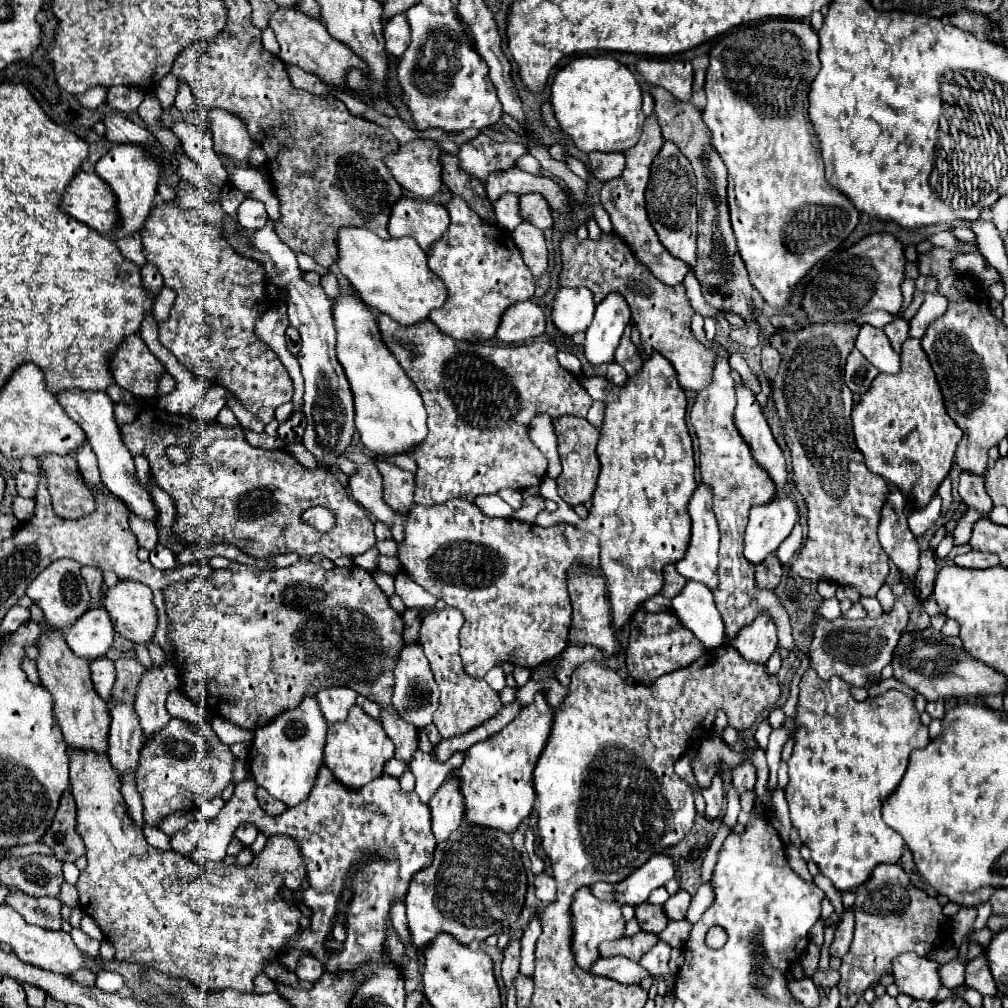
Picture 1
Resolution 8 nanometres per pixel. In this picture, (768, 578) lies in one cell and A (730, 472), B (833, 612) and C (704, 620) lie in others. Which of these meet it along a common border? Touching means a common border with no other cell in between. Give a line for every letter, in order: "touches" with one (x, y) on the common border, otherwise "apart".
A: touches (756, 581)
B: apart
C: apart

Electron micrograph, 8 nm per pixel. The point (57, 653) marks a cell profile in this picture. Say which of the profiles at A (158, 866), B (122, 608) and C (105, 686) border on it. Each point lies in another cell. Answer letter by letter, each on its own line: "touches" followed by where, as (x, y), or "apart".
A: touches (88, 752)
B: apart
C: touches (93, 684)

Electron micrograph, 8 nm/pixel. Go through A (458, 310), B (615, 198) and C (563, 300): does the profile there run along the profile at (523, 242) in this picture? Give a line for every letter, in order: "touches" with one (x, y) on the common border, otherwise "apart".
A: touches (521, 254)
B: apart
C: apart

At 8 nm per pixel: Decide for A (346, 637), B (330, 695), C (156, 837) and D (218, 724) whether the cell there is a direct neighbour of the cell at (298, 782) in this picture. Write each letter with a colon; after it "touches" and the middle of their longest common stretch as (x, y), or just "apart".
A: touches (284, 711)
B: touches (320, 710)
C: apart
D: touches (253, 737)

